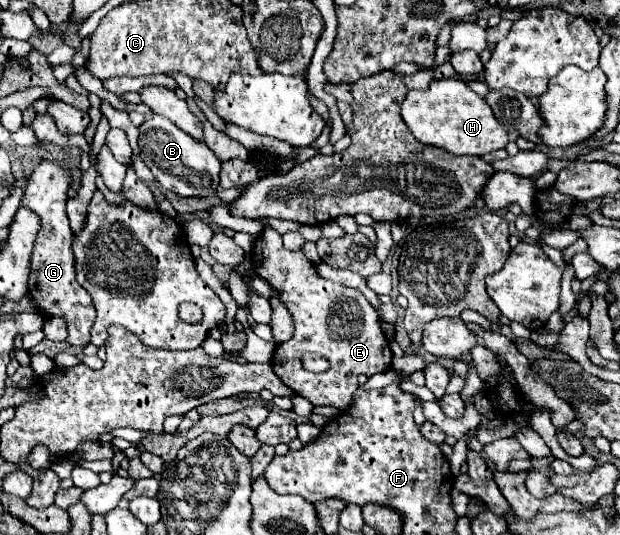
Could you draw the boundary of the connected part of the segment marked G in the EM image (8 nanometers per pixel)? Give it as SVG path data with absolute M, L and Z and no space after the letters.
M41 159L29 177L29 185L25 187L21 205L35 211L41 217L41 229L31 255L29 295L45 315L65 317L69 329L67 341L71 345L87 345L91 339L89 331L95 321L95 307L87 291L75 279L75 255L71 249L73 231L65 213L65 203L69 199L67 191L71 189L71 181L71 171L67 167L49 159Z

